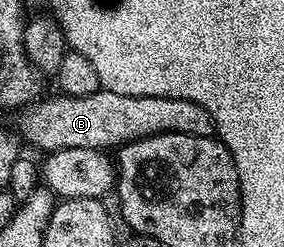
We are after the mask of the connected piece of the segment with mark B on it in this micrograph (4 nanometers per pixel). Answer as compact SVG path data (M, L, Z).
M100 89L93 96L84 98L47 98L44 102L32 101L24 105L19 114L19 134L31 146L36 146L42 152L64 150L65 148L93 148L104 152L120 146L128 146L149 136L158 134L184 134L185 136L201 136L209 138L215 134L213 116L201 108L201 104L193 104L193 100L177 100L161 96L117 96L117 92Z

